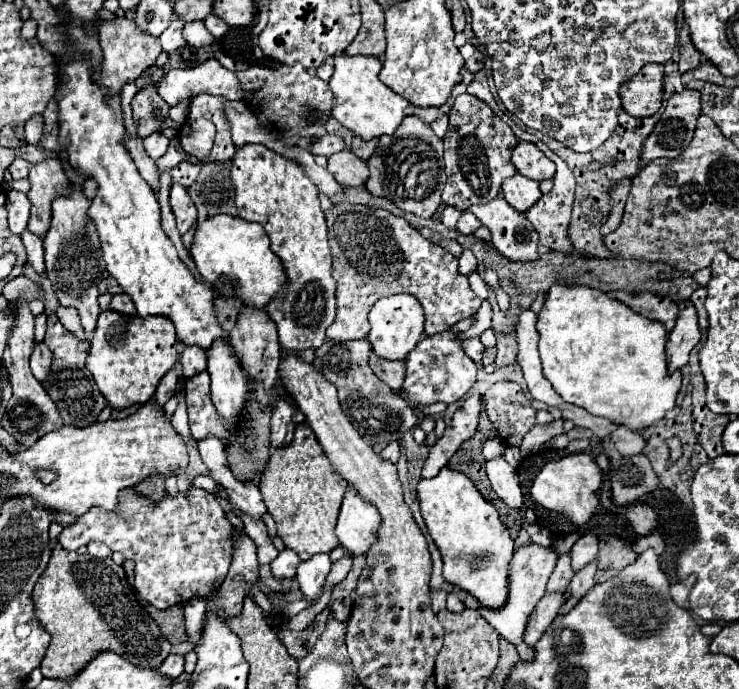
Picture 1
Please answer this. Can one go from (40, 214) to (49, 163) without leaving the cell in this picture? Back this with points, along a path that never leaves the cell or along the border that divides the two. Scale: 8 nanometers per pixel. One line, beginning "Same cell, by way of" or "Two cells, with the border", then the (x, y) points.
Same cell, by way of (49, 188)

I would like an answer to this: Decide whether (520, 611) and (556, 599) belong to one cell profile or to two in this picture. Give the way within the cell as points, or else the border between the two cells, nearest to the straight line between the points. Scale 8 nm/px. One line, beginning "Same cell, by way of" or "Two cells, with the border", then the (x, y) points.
Two cells, with the border (534, 647), (528, 646), (524, 642), (524, 634), (536, 604), (544, 597), (547, 591)

